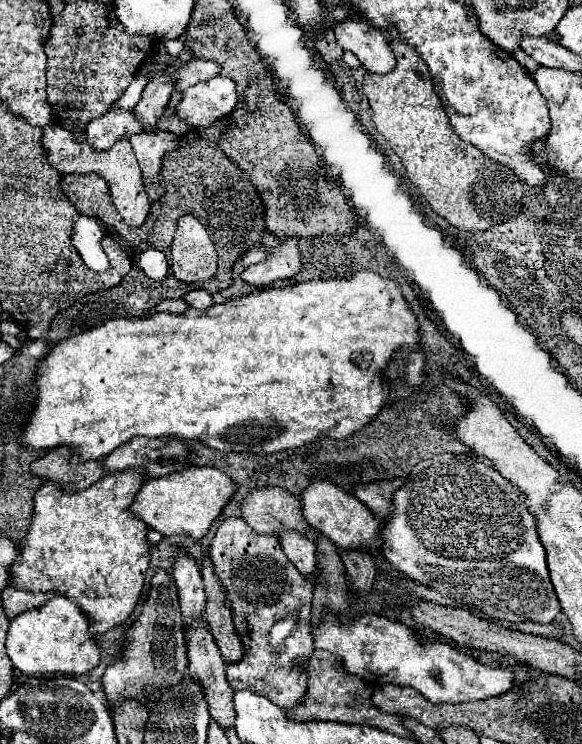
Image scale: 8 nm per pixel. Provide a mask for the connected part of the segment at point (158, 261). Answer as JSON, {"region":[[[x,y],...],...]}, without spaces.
{"region":[[[149,249],[149,251],[143,251],[139,255],[139,261],[137,265],[145,271],[147,277],[155,279],[155,281],[161,281],[161,277],[167,275],[167,257],[163,251],[157,251],[157,249]]]}

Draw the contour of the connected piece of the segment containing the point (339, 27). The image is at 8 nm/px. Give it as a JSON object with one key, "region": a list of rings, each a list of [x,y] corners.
{"region":[[[349,11],[349,17],[341,23],[333,25],[333,35],[337,45],[343,51],[351,51],[357,55],[361,65],[371,71],[385,75],[395,67],[395,55],[389,49],[387,37],[383,31],[373,29],[357,11]]]}

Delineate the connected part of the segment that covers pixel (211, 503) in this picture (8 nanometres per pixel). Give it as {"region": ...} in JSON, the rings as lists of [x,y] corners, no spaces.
{"region":[[[189,467],[185,471],[169,473],[165,477],[145,479],[135,495],[135,501],[131,503],[131,509],[135,517],[139,517],[147,527],[159,531],[161,535],[187,533],[193,539],[203,539],[209,531],[211,521],[221,513],[233,491],[233,481],[219,469]]]}

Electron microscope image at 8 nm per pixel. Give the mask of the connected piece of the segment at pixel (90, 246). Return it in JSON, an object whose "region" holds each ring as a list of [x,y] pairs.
{"region":[[[80,216],[73,228],[72,243],[85,264],[93,271],[108,268],[109,260],[101,240],[107,234],[104,223],[96,217]]]}

